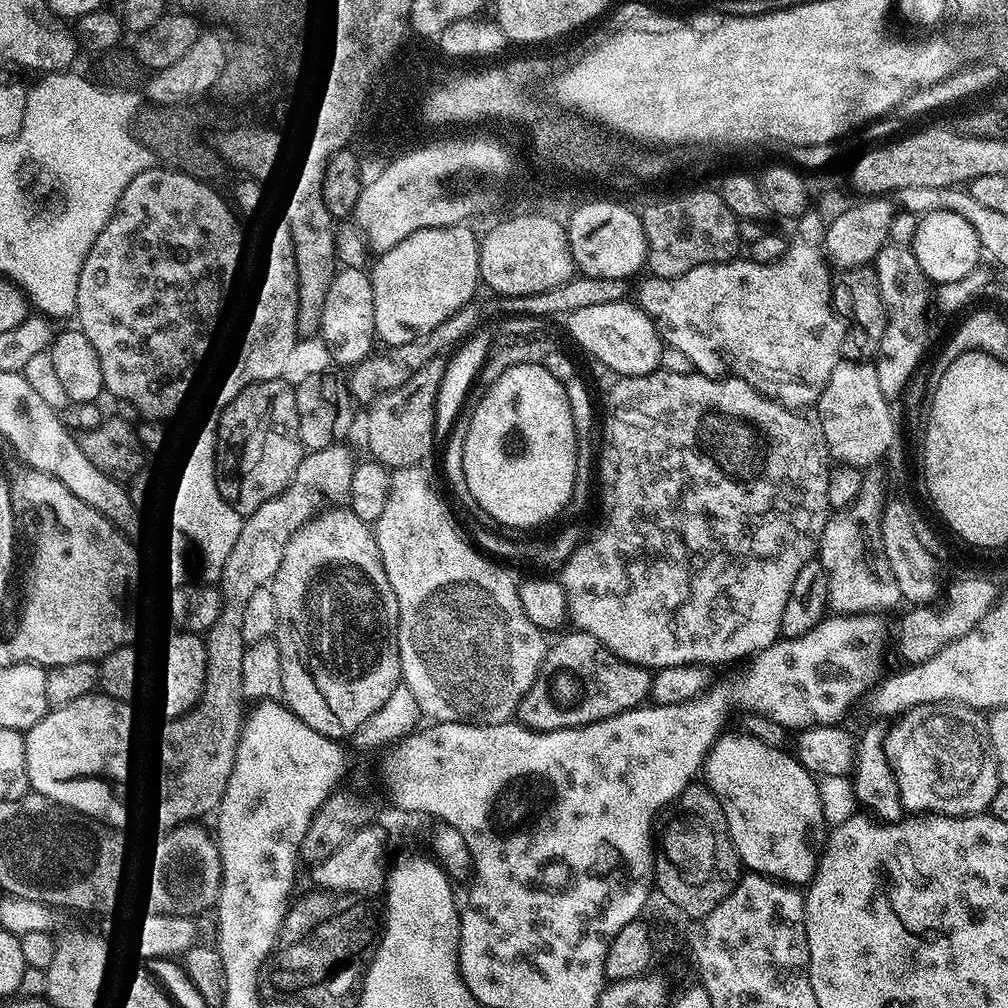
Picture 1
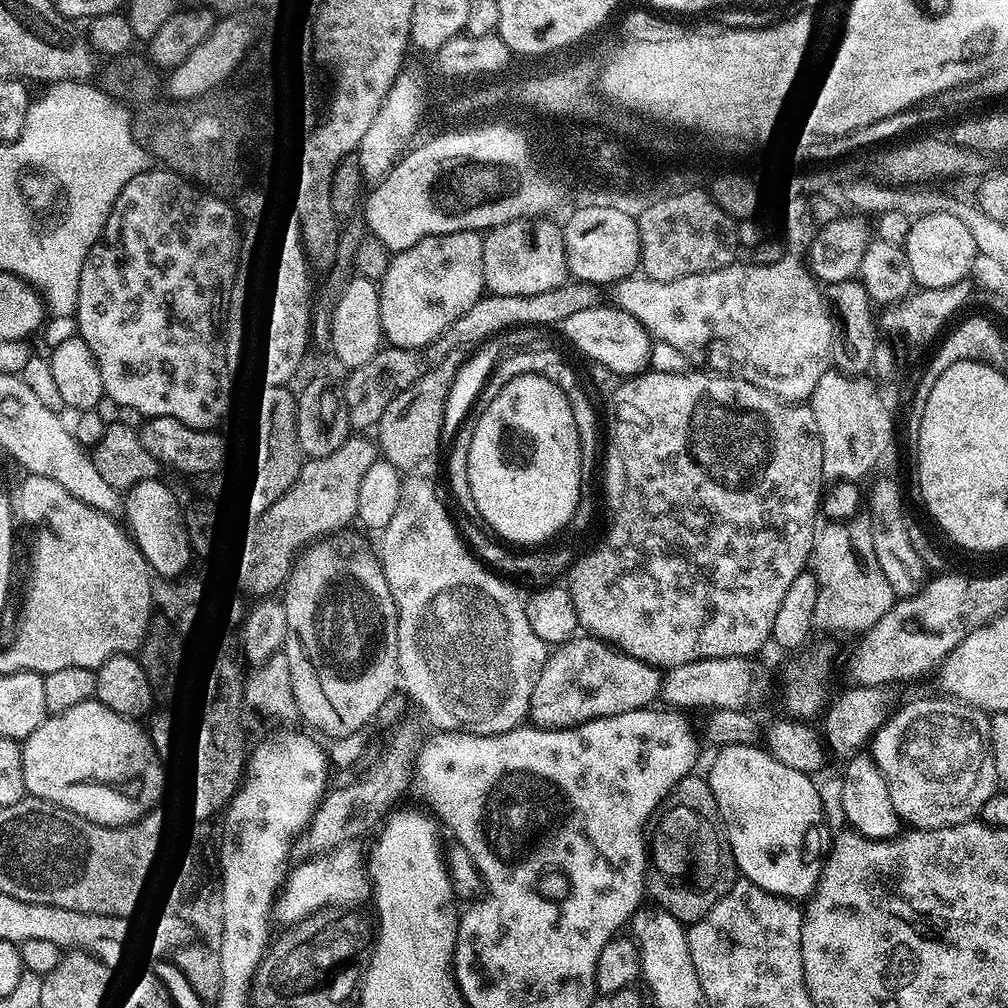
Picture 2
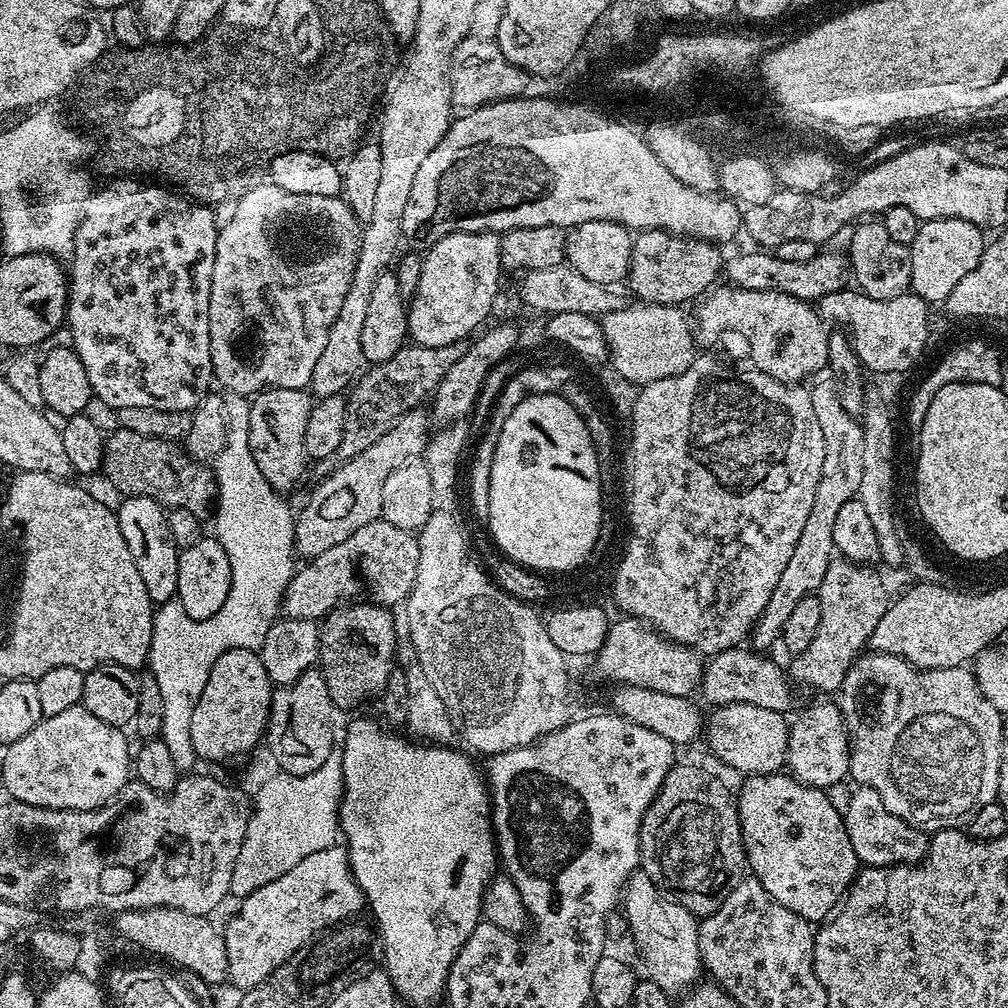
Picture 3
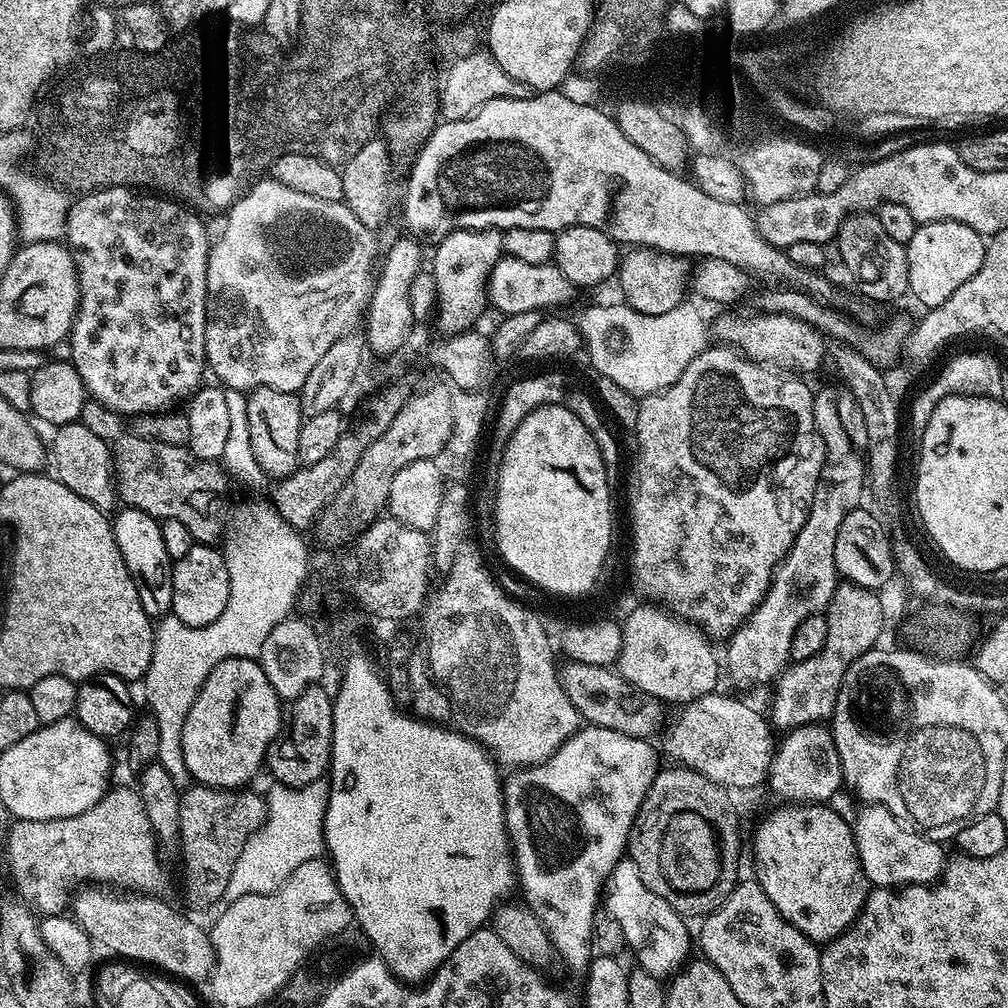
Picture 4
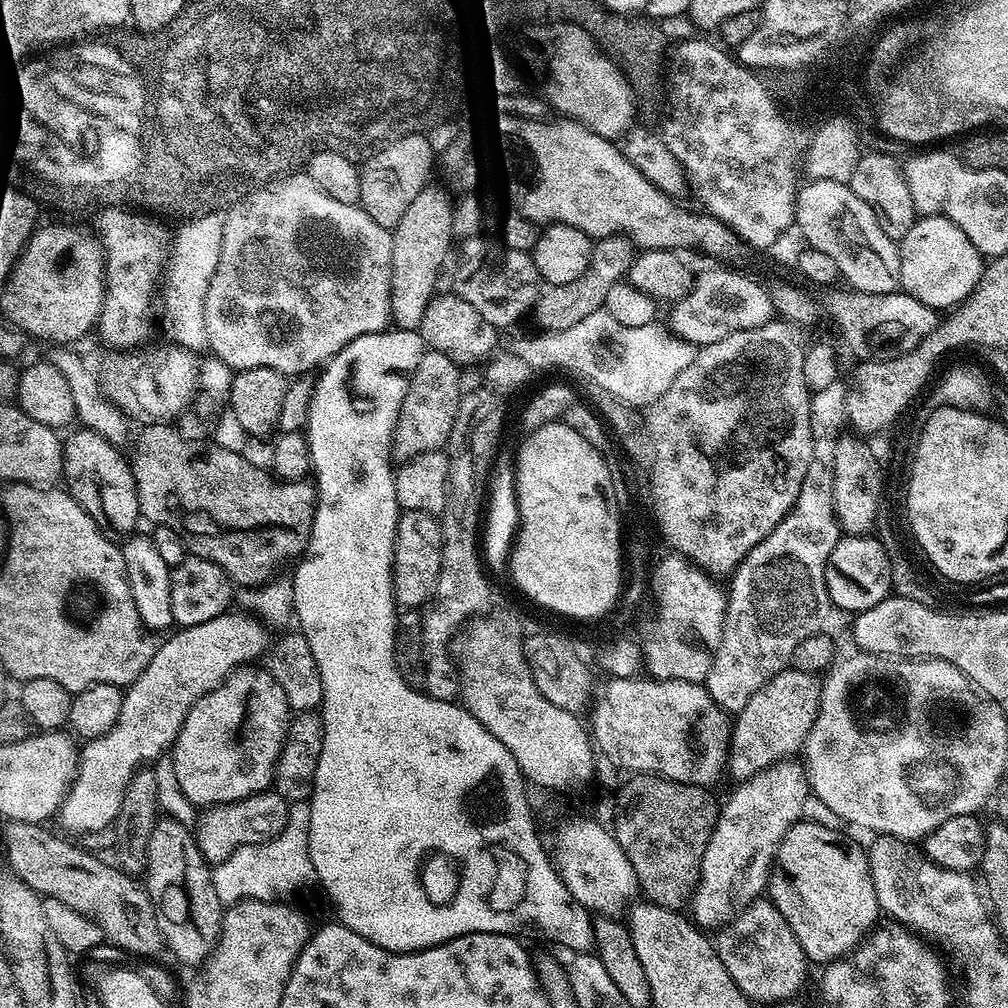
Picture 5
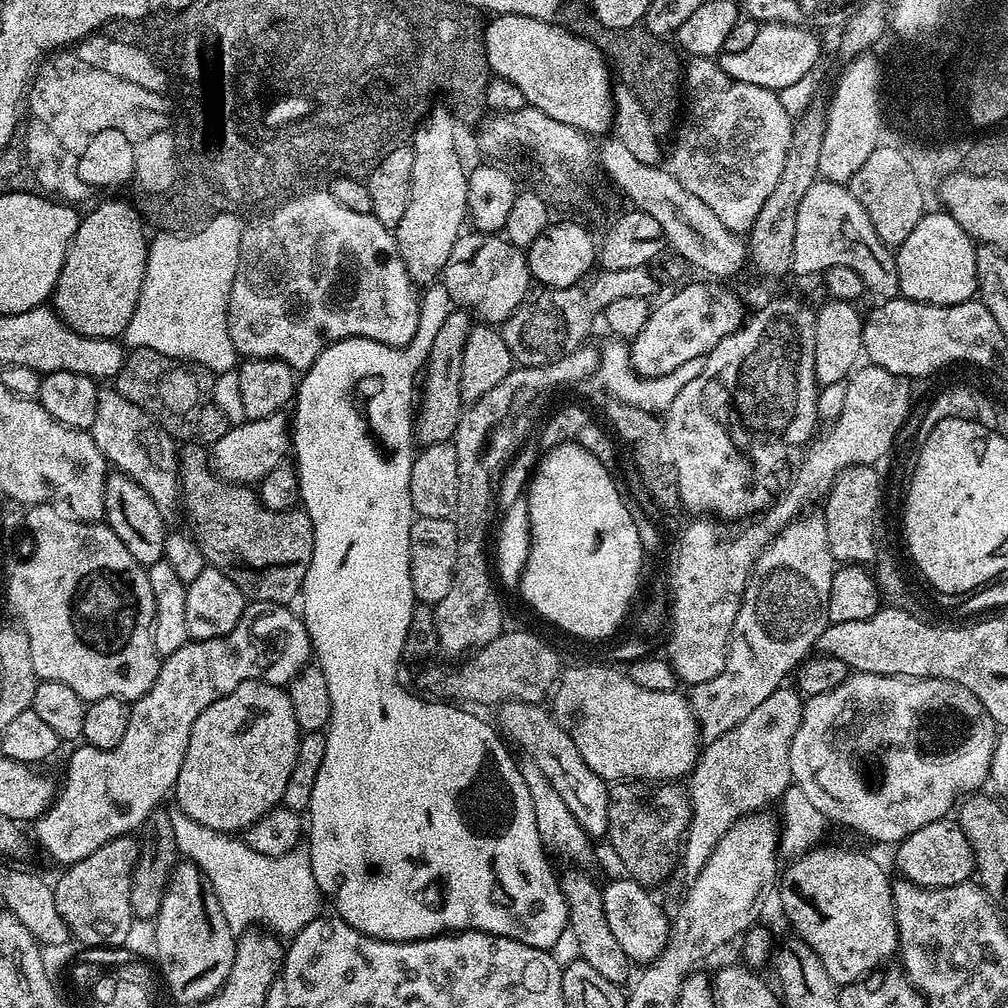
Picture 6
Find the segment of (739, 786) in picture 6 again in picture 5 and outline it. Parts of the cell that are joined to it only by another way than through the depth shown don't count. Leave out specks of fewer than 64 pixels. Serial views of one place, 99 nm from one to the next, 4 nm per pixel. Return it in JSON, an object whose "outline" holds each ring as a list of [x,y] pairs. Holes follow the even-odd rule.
{"outline":[[[789,666],[774,678],[770,678],[770,682],[766,682],[766,686],[762,686],[762,690],[758,690],[758,694],[754,694],[754,698],[750,698],[750,702],[746,702],[743,710],[735,713],[734,723],[730,728],[726,765],[727,771],[729,773],[732,771],[733,781],[749,780],[751,776],[774,766],[779,760],[795,757],[803,749],[804,739],[810,734],[810,726],[814,726],[814,718],[818,714],[821,683],[819,675],[800,672],[797,668]]]}

